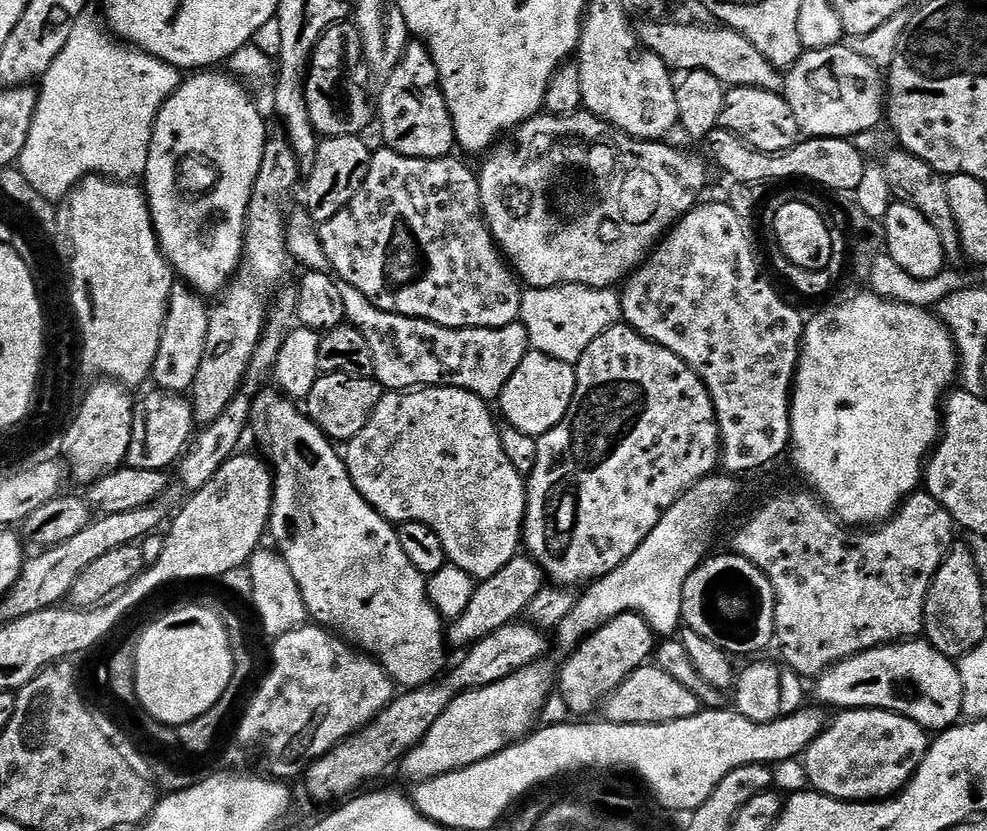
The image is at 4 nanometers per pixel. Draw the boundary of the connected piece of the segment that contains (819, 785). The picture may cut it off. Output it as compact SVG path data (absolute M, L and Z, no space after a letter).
M853 708L841 711L837 716L840 717L833 724L831 721L804 751L802 763L812 783L809 785L824 796L833 796L835 800L875 802L895 797L912 781L912 775L928 753L929 733L918 722L897 712L884 712L880 708Z

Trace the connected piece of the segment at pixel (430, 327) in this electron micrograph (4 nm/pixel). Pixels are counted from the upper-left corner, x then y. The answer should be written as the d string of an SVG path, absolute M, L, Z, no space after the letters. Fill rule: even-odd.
M341 283L342 302L346 305L347 323L354 325L370 342L370 351L374 354L375 379L380 381L384 390L412 390L417 386L443 386L461 388L475 396L485 398L499 397L519 363L530 351L528 331L517 322L501 328L444 328L429 320L415 320L413 316L399 316L382 310L354 286Z

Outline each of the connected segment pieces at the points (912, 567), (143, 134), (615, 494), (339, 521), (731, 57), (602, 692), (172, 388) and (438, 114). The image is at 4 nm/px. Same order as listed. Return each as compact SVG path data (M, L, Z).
M801 486L801 488L784 488L781 492L766 497L764 505L737 530L736 537L732 540L731 551L735 555L754 562L754 566L758 566L758 570L765 572L774 586L774 594L776 595L775 643L780 644L780 656L788 663L785 665L802 677L819 678L828 669L833 668L835 664L840 664L843 660L848 660L852 656L862 654L871 648L880 648L883 644L895 644L911 640L923 633L926 598L932 585L932 579L935 578L936 571L940 569L940 564L944 560L946 549L953 543L952 528L954 529L952 515L927 490L913 492L901 504L896 513L889 520L884 521L883 524L861 530L859 527L849 526L837 520L831 511L821 503L815 492Z
M99 11L82 13L78 22L74 22L74 30L70 30L66 46L62 46L62 54L54 58L50 70L46 70L39 83L34 122L18 161L20 172L26 174L26 182L30 182L42 198L53 202L71 197L76 185L88 176L139 181L150 158L152 135L160 108L174 90L178 90L180 83L181 69L116 39Z
M621 322L610 330L598 334L598 338L594 338L594 342L586 346L586 354L582 354L582 358L575 365L575 370L577 388L574 390L569 410L553 429L543 433L537 439L538 462L534 470L526 477L528 501L522 544L527 555L540 563L540 569L544 571L545 577L556 586L577 586L576 584L580 583L583 585L585 582L599 580L600 577L613 572L618 566L622 566L622 562L626 562L626 558L630 558L630 554L634 554L634 550L638 550L638 546L646 542L650 530L658 526L662 514L666 514L666 510L670 510L670 506L678 502L680 495L693 488L698 481L713 475L721 463L720 427L716 421L714 402L702 378L698 378L698 374L694 374L694 370L686 366L686 362L682 362L678 354L670 354L670 350L658 346L645 336L639 336L636 331Z
M265 390L252 402L252 419L250 421L251 435L256 435L260 443L259 451L266 457L274 473L274 487L272 489L272 519L270 521L270 536L276 539L275 547L284 557L286 566L290 566L290 574L294 574L294 582L298 582L298 590L302 594L302 600L308 607L309 617L317 625L323 626L333 633L339 634L347 643L355 646L359 651L373 657L388 671L389 676L401 689L411 690L420 688L423 684L433 683L445 671L444 648L446 649L446 624L439 612L432 605L432 599L428 597L428 580L418 570L414 570L414 562L406 558L402 551L400 533L389 521L379 516L358 494L354 482L348 473L348 467L344 465L344 457L338 451L337 445L329 440L328 435L321 430L313 420L308 417L307 411L297 401L289 400L279 390Z
M643 21L639 25L640 41L649 48L669 70L680 74L689 72L709 72L714 78L721 80L728 88L761 88L771 92L780 92L790 102L790 110L794 110L794 118L798 118L798 126L805 137L839 136L856 138L859 132L868 132L875 126L886 112L886 88L882 83L881 69L860 57L850 46L834 48L818 48L808 50L800 59L782 75L781 69L775 68L767 58L758 54L758 50L741 32L735 32L727 26L705 26L695 22L684 24L668 24L669 22Z
M636 612L618 614L618 618L606 622L606 626L602 626L587 636L569 655L572 657L565 662L564 669L558 672L558 694L566 702L569 713L576 718L591 717L588 715L596 707L597 711L611 696L612 692L618 690L618 686L622 686L622 682L626 682L626 678L630 678L630 674L634 674L639 668L645 667L649 663L657 642L658 637L646 622L646 618L642 618Z
M183 282L173 283L172 299L168 302L168 314L164 319L164 330L150 377L151 383L156 383L153 385L159 391L191 393L198 366L202 366L202 358L206 354L210 326L209 311L209 301L199 292L190 290Z
M409 39L398 66L394 66L394 70L383 79L382 84L384 84L384 90L380 94L380 104L378 100L378 128L380 124L378 135L383 147L394 150L406 158L422 158L423 160L442 160L451 157L455 153L452 151L457 151L454 122L440 85L438 66L434 66L434 58L423 40Z

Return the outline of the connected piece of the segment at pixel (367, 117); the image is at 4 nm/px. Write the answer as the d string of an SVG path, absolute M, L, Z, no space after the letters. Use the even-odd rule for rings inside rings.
M345 22L330 26L324 37L318 42L318 46L312 55L312 65L308 67L308 78L304 81L304 93L306 94L306 106L310 110L310 122L316 128L321 137L329 136L360 136L367 133L368 127L374 124L374 104L370 98L370 69L364 57L364 46L360 43L360 30L355 23ZM350 76L350 96L352 96L352 110L350 116L330 116L330 108L324 100L324 84L334 84L340 80L346 80ZM362 76L362 82L358 84L358 78ZM360 96L360 98L358 98Z

